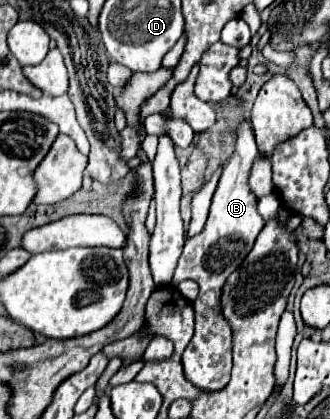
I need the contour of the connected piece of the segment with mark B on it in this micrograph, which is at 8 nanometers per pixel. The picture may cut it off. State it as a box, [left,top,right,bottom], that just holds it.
[173,122,265,392]

